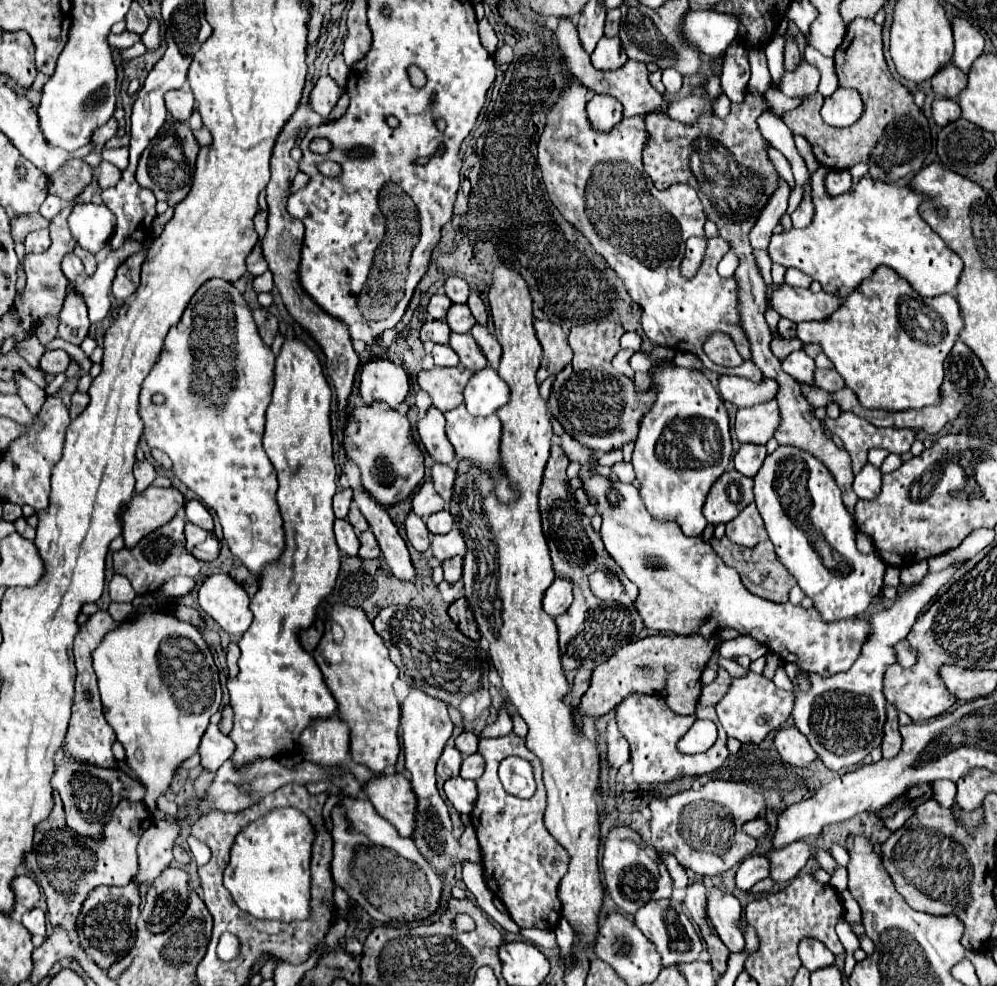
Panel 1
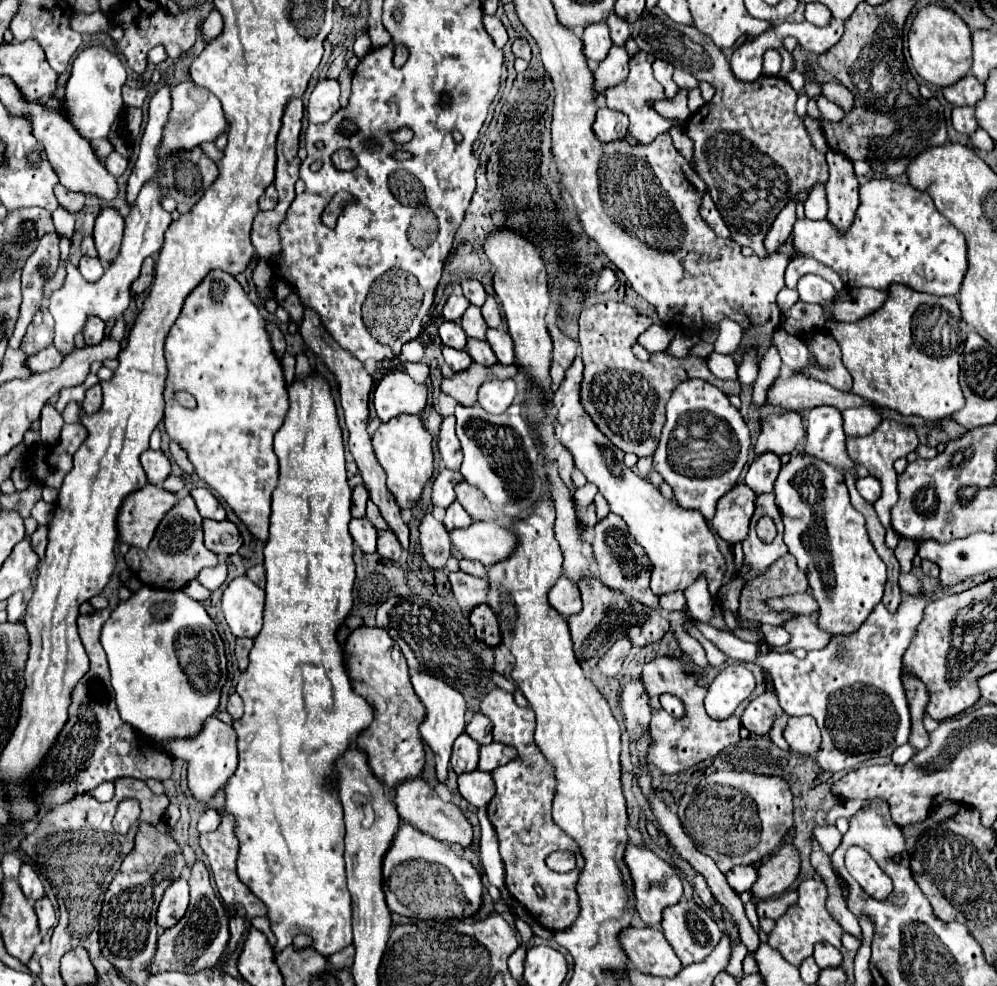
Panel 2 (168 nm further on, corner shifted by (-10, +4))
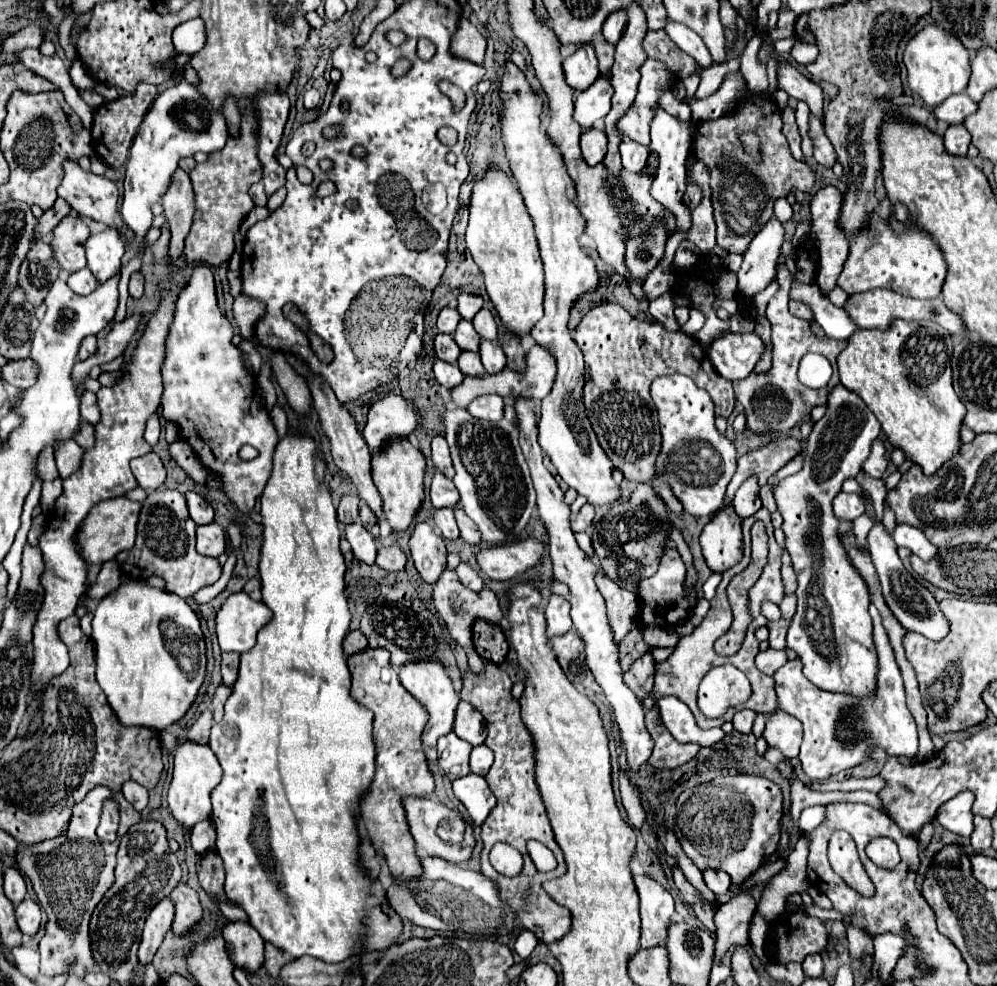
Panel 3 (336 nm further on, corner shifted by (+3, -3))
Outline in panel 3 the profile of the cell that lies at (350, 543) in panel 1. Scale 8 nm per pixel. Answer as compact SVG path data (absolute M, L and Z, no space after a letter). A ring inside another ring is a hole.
M360 523L346 525L346 539L350 541L356 559L360 559L360 561L364 561L368 565L372 565L376 561L374 537Z

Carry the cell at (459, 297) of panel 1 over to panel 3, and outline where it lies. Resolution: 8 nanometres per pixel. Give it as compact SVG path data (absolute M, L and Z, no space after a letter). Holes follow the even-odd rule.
M462 291L458 295L458 311L460 311L462 319L466 319L466 321L472 321L476 311L482 309L482 305L484 305L484 299L480 295L472 295L466 291Z

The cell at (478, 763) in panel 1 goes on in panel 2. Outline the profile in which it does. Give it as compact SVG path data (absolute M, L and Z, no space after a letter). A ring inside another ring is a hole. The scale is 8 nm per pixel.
M491 742L487 746L481 746L481 750L479 750L479 770L481 772L491 772L491 770L507 764L515 756L517 756L515 748Z

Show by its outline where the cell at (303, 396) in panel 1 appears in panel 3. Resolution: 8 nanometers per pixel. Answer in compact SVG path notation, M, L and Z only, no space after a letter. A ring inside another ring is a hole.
M288 433L286 439L282 439L276 445L274 469L262 493L264 543L262 543L262 559L260 559L262 599L274 611L274 617L258 633L256 647L240 657L238 681L234 683L234 691L224 705L222 721L212 727L208 745L224 769L222 781L212 791L212 821L218 833L216 851L222 857L224 871L226 871L226 883L224 883L226 897L238 903L248 913L250 925L262 935L264 941L270 941L274 947L290 953L292 957L310 955L326 963L340 963L360 951L386 951L386 947L392 947L402 935L404 921L390 905L386 897L386 889L380 885L380 881L370 879L368 871L360 865L360 831L358 831L360 809L358 807L360 807L360 801L370 793L370 783L374 779L376 751L374 751L374 741L372 741L372 711L356 703L350 697L350 671L346 665L342 641L348 633L352 613L348 611L348 603L344 595L346 563L340 553L340 529L336 521L336 507L332 503L330 491L324 487L324 471L326 471L326 465L318 457L316 443L310 437L298 437L298 435Z

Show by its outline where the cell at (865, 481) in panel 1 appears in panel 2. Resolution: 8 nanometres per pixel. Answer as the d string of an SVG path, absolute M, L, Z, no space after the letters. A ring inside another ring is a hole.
M875 476L859 478L857 480L857 490L867 502L875 502L881 496L881 486L879 486L879 480L875 480Z

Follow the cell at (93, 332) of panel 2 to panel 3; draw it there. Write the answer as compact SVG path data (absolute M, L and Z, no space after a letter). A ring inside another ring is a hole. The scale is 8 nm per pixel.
M86 337L86 339L82 341L82 345L80 345L78 359L80 359L80 361L88 359L90 355L94 355L94 353L96 353L96 349L98 349L98 345L96 345L96 337Z

